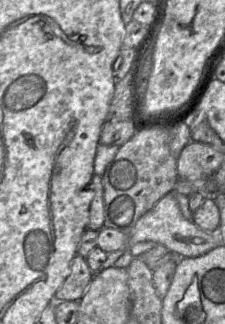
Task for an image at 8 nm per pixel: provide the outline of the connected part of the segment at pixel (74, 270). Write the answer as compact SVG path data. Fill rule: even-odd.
M75 255L71 262L70 274L54 295L54 302L79 301L93 278L86 259Z

